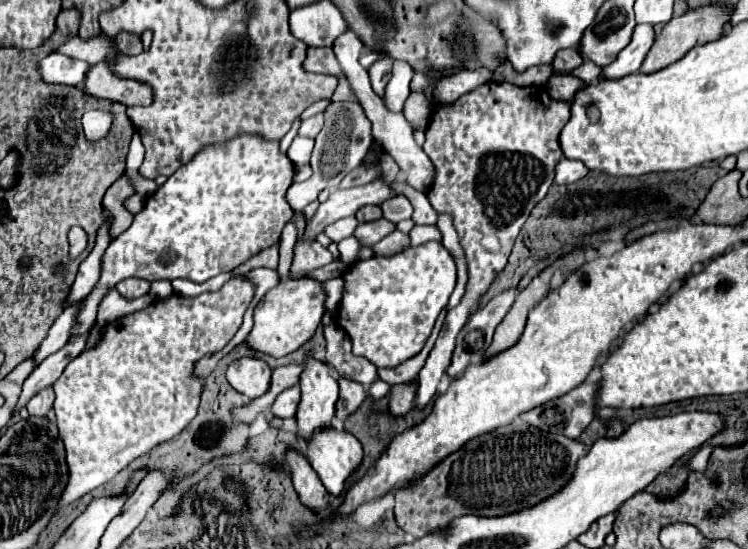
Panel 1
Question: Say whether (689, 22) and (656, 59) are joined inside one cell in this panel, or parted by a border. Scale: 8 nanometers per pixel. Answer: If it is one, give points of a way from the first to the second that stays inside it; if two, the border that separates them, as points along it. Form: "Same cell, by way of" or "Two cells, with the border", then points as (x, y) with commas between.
Same cell, by way of (673, 40)

